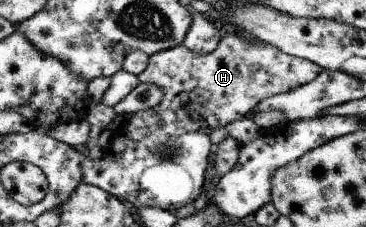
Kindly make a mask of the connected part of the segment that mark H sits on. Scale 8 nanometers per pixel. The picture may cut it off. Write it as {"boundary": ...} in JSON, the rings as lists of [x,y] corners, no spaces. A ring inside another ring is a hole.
{"boundary":[[[229,30],[222,34],[218,46],[211,53],[195,53],[187,49],[183,43],[157,52],[150,57],[148,68],[138,78],[141,83],[155,84],[164,91],[164,104],[158,107],[164,110],[164,117],[157,118],[153,110],[140,111],[134,115],[134,121],[126,125],[121,124],[122,129],[103,150],[100,159],[83,158],[80,163],[82,182],[101,188],[134,210],[156,207],[174,211],[187,204],[200,204],[203,198],[205,171],[211,154],[211,132],[250,116],[256,111],[259,102],[265,98],[287,93],[312,82],[322,70],[313,62],[287,55],[271,44],[257,39],[246,39]],[[180,107],[187,112],[181,120],[176,117],[176,111]]]}

